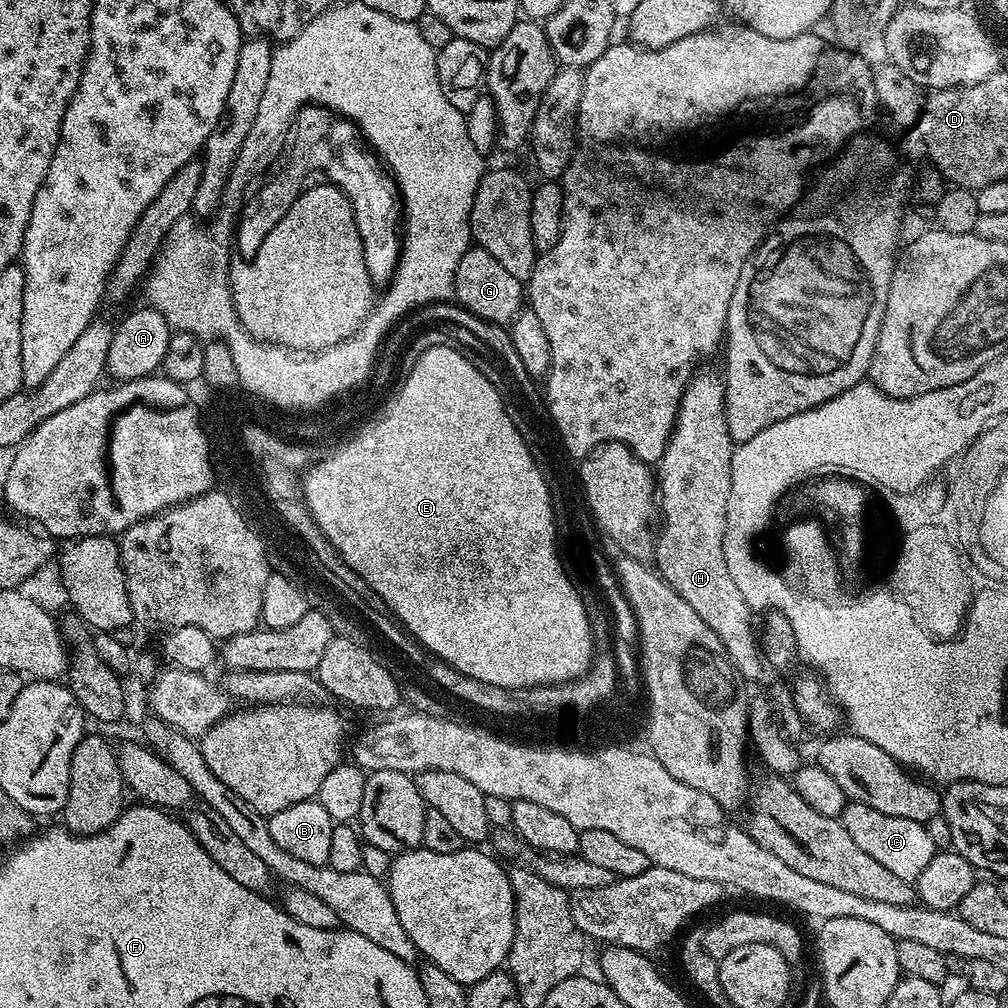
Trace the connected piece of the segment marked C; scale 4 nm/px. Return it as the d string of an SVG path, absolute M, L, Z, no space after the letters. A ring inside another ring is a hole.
M849 803L839 821L843 824L846 834L854 838L854 846L866 850L874 862L886 866L897 878L915 882L937 854L934 842L930 842L930 834L926 834L924 825L910 822L910 818L890 818L890 814L881 814L870 806Z

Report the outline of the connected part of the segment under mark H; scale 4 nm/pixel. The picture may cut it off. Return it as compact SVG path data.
M697 371L680 399L676 427L658 465L658 508L664 529L659 529L654 544L654 562L664 581L694 606L694 614L706 626L716 628L720 624L748 624L754 613L730 579L722 554L734 441L726 422L723 375L704 371Z

